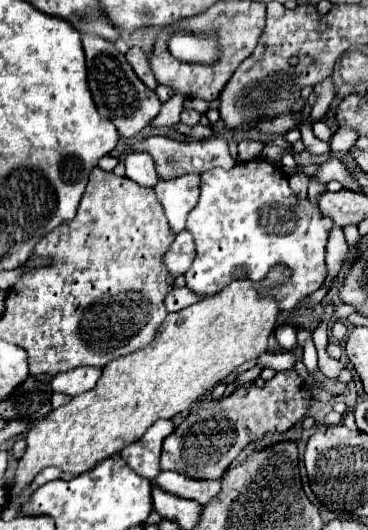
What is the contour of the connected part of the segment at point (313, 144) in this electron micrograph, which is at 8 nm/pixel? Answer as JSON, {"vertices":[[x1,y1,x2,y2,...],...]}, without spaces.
{"vertices":[[299,123,297,127,299,127,299,131,301,131,301,139,303,139,303,143,305,143,305,149,307,149,311,155,323,155,323,153,329,151,329,143,319,141,319,139,313,135,309,123]]}

